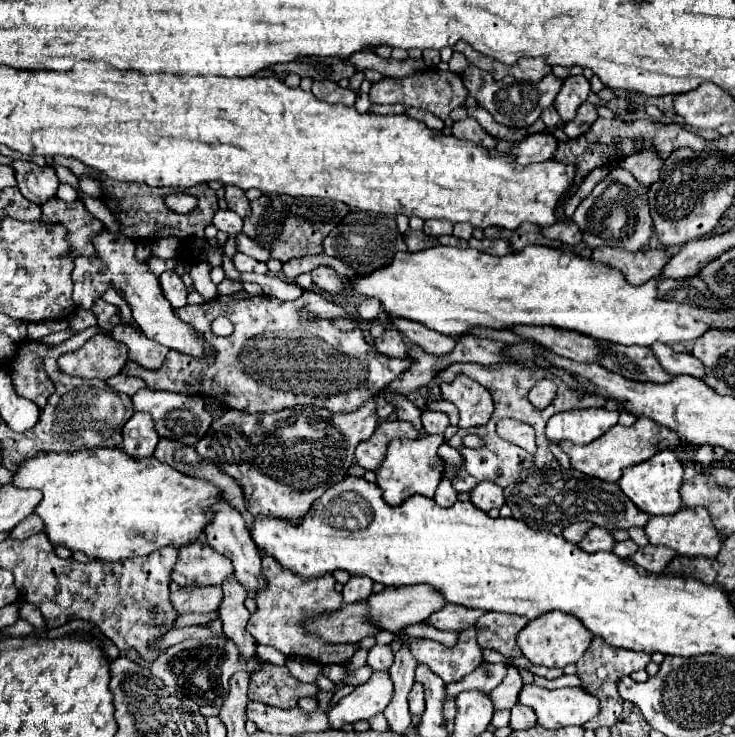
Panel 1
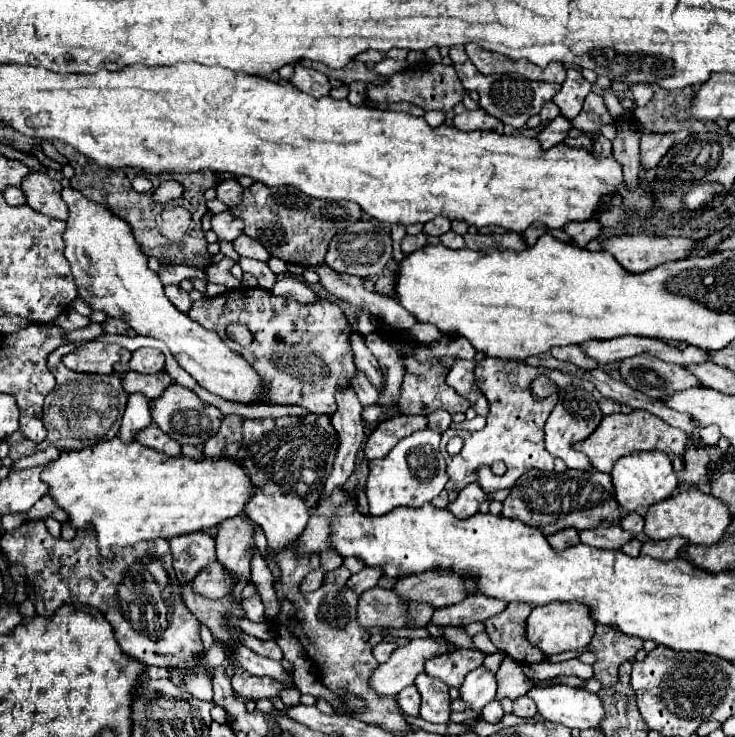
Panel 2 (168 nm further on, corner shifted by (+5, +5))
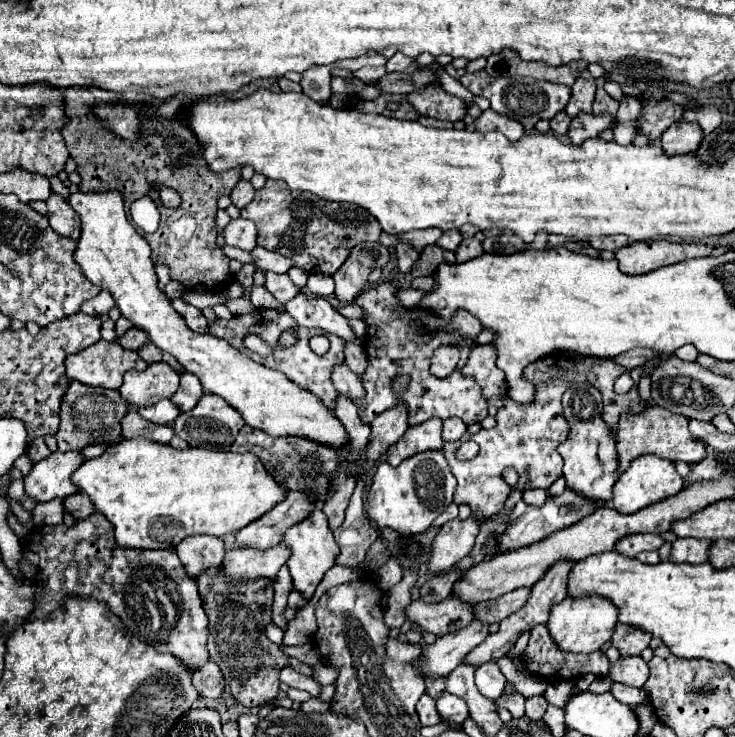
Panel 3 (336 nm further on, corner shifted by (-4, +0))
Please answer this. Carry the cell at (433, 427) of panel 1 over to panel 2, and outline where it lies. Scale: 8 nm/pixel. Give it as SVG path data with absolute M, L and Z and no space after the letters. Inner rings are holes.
M433 411L431 415L427 415L427 419L429 419L427 427L437 433L443 433L451 427L451 415L447 411Z

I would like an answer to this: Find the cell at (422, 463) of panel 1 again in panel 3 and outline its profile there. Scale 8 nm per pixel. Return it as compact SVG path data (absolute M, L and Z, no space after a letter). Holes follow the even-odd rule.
M420 452L396 468L388 462L380 462L372 478L372 486L366 494L366 514L378 528L392 528L400 536L412 538L426 532L436 516L440 516L440 512L452 504L454 490L456 478L452 476L442 452ZM420 482L428 490L428 500L422 500L416 492Z

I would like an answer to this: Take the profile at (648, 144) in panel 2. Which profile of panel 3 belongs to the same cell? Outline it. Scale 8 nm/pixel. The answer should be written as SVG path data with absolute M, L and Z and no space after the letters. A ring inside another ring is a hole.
M676 122L662 134L662 148L670 154L690 154L700 146L702 128L698 122Z

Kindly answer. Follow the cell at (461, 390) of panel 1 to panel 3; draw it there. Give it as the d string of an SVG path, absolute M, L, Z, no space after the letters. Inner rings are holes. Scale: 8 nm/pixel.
M492 344L474 346L462 372L476 378L476 382L482 386L482 396L490 406L502 406L504 372L500 372L500 368L496 366L496 350L492 348Z

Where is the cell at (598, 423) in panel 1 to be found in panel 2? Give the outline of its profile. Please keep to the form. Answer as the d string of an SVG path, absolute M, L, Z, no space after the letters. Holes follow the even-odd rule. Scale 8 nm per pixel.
M569 385L559 395L559 401L557 401L555 409L551 411L547 423L545 423L545 449L551 455L563 459L567 463L567 467L571 467L571 469L581 469L581 471L591 469L589 459L581 451L577 451L573 445L579 443L579 441L583 441L583 439L587 439L597 429L597 425L599 425L601 419L603 419L601 409L599 409L597 401L593 399L591 391L587 391L587 389L579 387L579 385Z

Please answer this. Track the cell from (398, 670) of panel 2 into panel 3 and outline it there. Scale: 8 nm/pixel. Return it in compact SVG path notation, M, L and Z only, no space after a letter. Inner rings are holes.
M472 620L468 628L462 628L460 632L448 634L438 638L434 644L422 646L422 656L414 662L420 668L422 676L448 676L462 658L478 646L488 636L488 624L480 624L480 620Z

